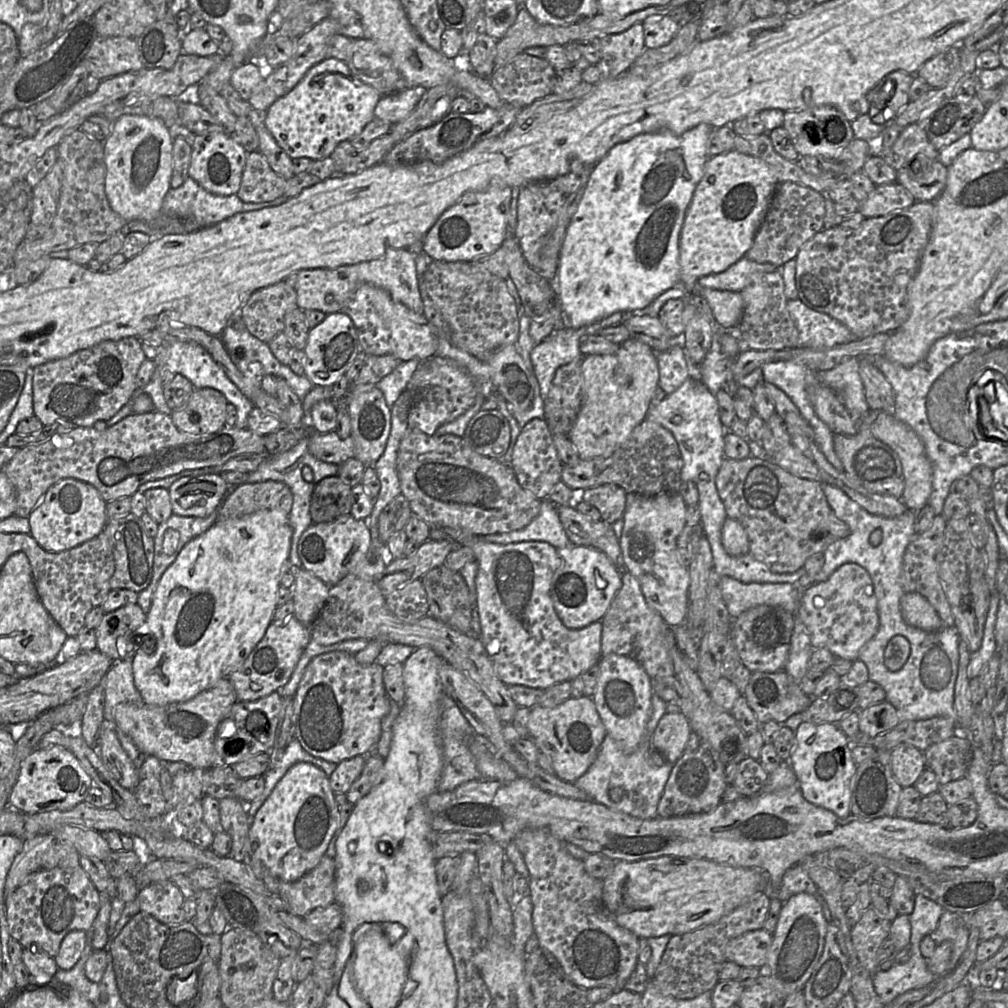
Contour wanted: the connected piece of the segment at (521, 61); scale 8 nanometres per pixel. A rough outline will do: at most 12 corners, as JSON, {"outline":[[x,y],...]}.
{"outline":[[522,52],[489,82],[506,103],[526,107],[553,93],[546,59]]}

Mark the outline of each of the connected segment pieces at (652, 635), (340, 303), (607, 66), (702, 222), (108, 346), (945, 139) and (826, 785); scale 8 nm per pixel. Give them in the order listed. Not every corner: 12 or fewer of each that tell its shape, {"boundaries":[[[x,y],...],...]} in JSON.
{"boundaries":[[[624,570],[601,621],[601,656],[675,676],[674,628]],[[408,248],[297,272],[301,310],[341,312],[362,284],[424,313]],[[642,23],[600,38],[602,79],[614,79],[645,49]],[[760,158],[707,159],[680,283],[746,255],[778,184]],[[136,337],[33,369],[43,426],[93,427],[136,390]],[[952,97],[916,123],[939,151],[969,133],[986,107]],[[801,723],[789,762],[806,801],[851,815],[857,765],[837,724]]]}

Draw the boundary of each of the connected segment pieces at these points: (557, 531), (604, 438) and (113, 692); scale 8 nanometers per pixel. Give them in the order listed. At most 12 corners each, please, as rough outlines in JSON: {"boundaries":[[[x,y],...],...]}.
{"boundaries":[[[549,499],[526,527],[479,537],[508,545],[542,541],[556,549],[574,545]],[[628,339],[584,355],[568,438],[608,457],[648,412],[656,352]],[[131,659],[113,662],[100,684],[105,720],[120,703],[144,705]]]}

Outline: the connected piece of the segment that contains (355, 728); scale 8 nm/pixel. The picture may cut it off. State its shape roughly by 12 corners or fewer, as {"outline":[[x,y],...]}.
{"outline":[[315,657],[295,738],[337,765],[373,752],[391,708],[377,662]]}

